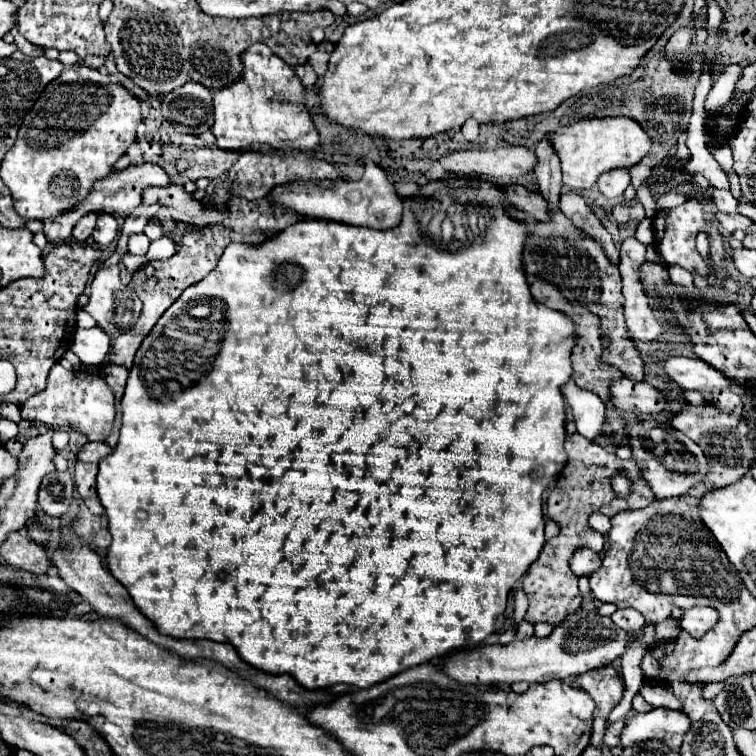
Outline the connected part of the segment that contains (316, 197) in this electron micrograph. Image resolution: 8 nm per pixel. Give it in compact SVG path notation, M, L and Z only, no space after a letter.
M361 158L365 166L365 174L359 182L337 182L333 190L321 190L317 186L307 186L307 184L283 184L271 190L271 198L283 206L289 206L303 214L305 218L321 218L321 220L337 220L345 222L351 226L367 226L367 228L377 228L377 230L387 230L395 228L401 224L403 216L403 200L397 194L395 186L387 180L387 174L383 172L381 166L377 166L373 160Z

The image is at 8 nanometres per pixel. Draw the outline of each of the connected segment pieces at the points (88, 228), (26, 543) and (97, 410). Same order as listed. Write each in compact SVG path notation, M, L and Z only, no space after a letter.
M85 214L85 216L75 224L75 228L73 228L73 238L79 240L79 242L85 242L85 240L91 236L93 228L95 228L95 220L97 220L97 214Z
M13 532L7 536L7 540L1 546L1 558L15 566L29 570L33 574L45 574L49 568L49 560L45 554L45 548L33 542L23 532Z
M59 362L51 368L47 378L47 388L33 398L29 398L21 406L21 418L31 422L43 422L43 424L55 424L63 428L71 428L83 436L87 436L89 442L105 440L111 432L113 418L115 418L115 398L111 388L107 386L103 376L89 376L87 372L71 372L65 370Z

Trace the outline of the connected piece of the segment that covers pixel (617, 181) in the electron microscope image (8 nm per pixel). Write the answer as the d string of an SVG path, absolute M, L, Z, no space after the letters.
M609 170L609 174L601 174L601 178L597 178L597 188L607 198L621 198L627 186L629 170Z

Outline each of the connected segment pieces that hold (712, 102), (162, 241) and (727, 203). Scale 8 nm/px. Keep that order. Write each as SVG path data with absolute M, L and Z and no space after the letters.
M731 66L731 68L727 70L727 74L721 74L721 76L717 78L717 82L713 84L711 92L709 92L707 98L705 98L705 114L707 114L707 116L709 116L709 114L719 116L719 114L723 112L723 106L731 100L733 86L735 86L739 74L741 74L741 66Z
M163 236L155 242L151 242L149 246L149 252L147 252L147 260L153 262L153 260L161 260L161 258L171 258L175 254L175 246L173 246L173 240Z
M713 188L708 192L721 212L732 212L738 214L738 201L730 193L730 191L725 189Z

